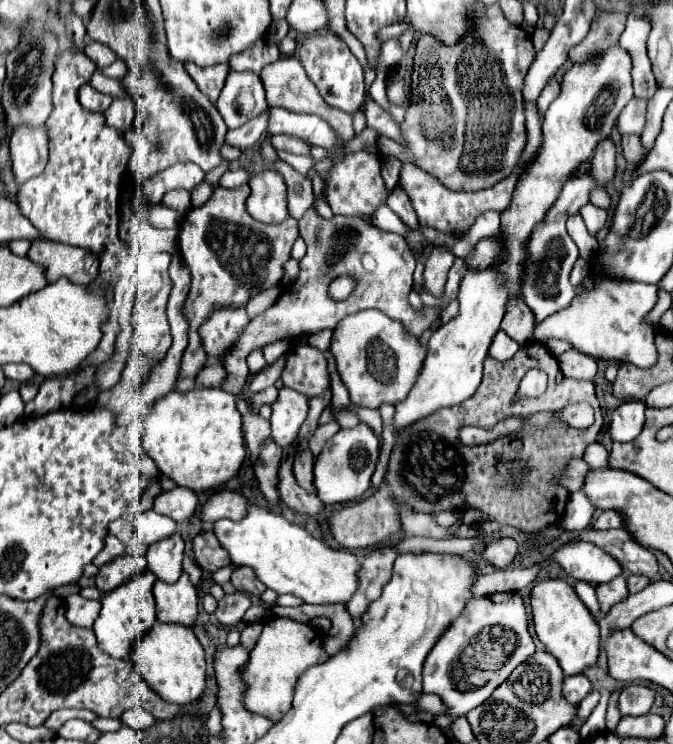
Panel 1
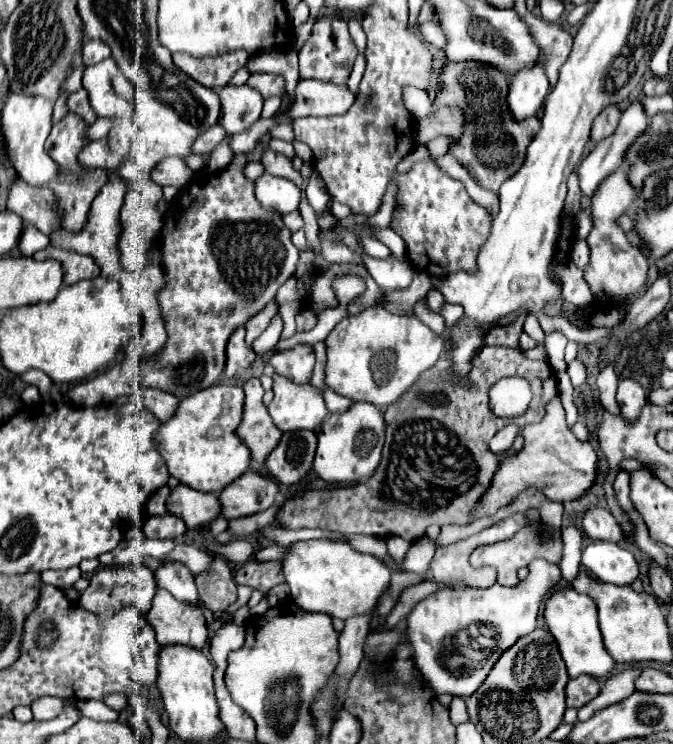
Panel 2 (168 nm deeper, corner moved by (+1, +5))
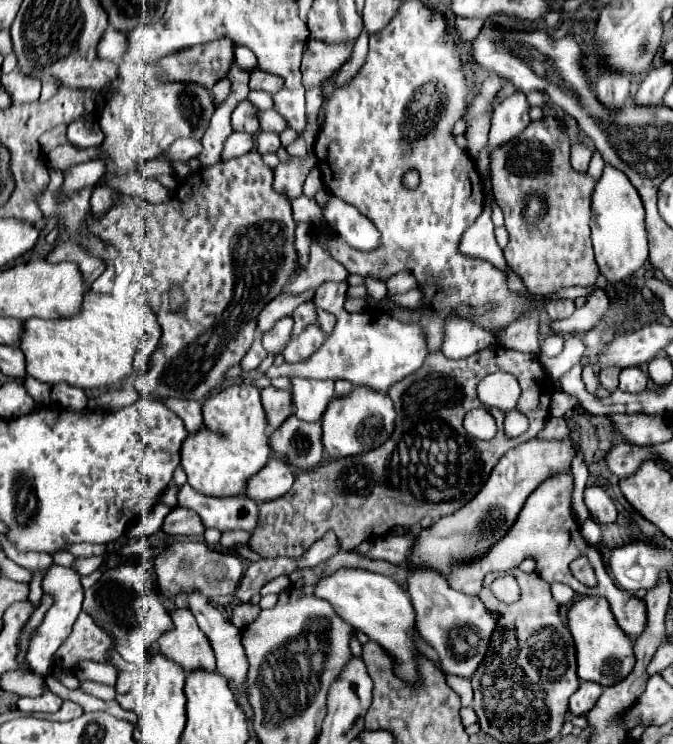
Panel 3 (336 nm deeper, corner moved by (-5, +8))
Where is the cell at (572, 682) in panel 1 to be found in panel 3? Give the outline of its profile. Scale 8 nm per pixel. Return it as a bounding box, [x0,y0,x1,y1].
[570,682,602,716]

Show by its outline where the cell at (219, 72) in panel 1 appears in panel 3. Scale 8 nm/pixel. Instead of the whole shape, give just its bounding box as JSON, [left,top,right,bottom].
[158,38,234,88]

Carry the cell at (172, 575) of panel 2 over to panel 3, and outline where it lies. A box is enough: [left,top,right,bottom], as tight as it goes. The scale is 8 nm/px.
[188,592,248,692]

